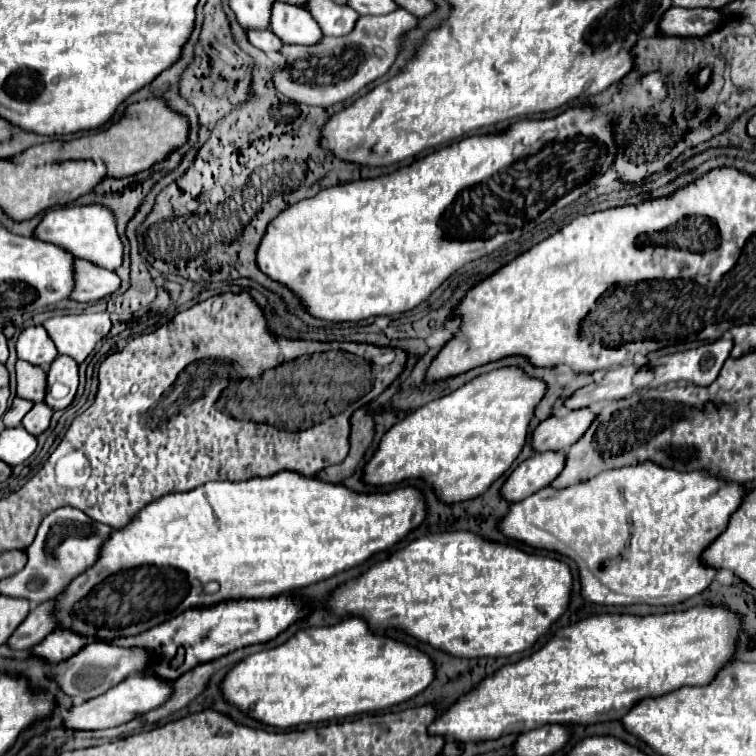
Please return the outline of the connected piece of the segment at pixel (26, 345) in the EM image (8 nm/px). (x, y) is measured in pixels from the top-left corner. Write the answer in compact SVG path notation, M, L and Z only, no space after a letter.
M28 327L16 339L16 355L18 359L24 359L32 365L48 369L50 363L58 357L58 351L52 339L48 339L48 333L44 331L44 327Z

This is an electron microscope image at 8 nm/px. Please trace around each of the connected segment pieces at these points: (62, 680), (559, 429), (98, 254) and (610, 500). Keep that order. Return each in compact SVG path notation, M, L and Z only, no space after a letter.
M92 641L84 645L78 653L74 653L68 661L60 661L52 667L48 673L48 679L56 681L60 689L70 695L72 699L92 699L96 695L102 695L104 691L112 689L116 683L126 679L130 673L140 673L148 667L150 655L144 649L124 649L116 645L108 645L102 641Z
M576 409L566 413L564 417L548 417L532 433L534 453L544 453L544 451L566 453L568 447L572 447L572 443L576 443L576 439L584 435L588 423L592 423L590 409Z
M84 205L84 207L62 207L48 211L34 229L34 237L60 249L68 251L74 259L86 259L92 265L114 271L122 263L122 243L116 233L114 213L104 205Z
M648 461L616 471L604 471L590 481L564 489L544 487L524 501L512 503L498 529L508 539L534 549L562 553L576 561L582 599L596 605L674 605L702 593L716 575L698 559L702 551L726 529L730 515L744 499L740 483L710 477L706 471L680 473Z

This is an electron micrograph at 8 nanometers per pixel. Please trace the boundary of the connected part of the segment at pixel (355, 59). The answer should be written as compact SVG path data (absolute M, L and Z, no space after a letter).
M396 9L388 15L358 17L354 29L342 37L324 35L316 45L288 45L280 49L280 69L272 73L272 85L278 93L296 103L330 107L356 95L362 87L386 75L398 53L398 41L402 33L416 27L416 17L404 9Z

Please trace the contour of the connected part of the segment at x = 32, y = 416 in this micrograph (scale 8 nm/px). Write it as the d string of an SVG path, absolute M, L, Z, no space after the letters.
M34 403L34 407L22 419L22 427L32 435L40 435L48 429L50 417L52 417L52 409L46 403Z

